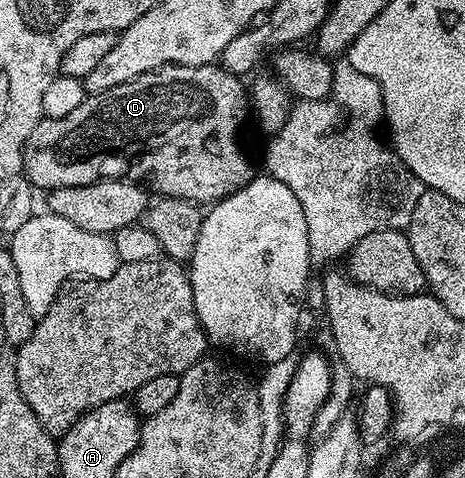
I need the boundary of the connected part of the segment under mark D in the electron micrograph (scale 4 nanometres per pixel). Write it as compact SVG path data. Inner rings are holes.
M206 63L196 67L158 67L156 71L145 73L128 83L117 85L108 91L88 94L87 98L73 109L73 113L67 114L60 119L43 118L33 129L29 136L29 141L25 145L23 154L23 174L31 182L32 187L42 189L47 187L48 192L55 191L58 187L72 187L73 185L89 185L96 183L98 179L125 179L128 181L144 181L148 179L153 186L159 190L160 196L168 199L187 199L191 203L200 205L211 205L216 201L232 195L237 189L241 189L253 177L251 163L247 160L247 155L243 152L243 147L239 144L239 130L243 127L243 118L249 115L249 91L244 80L238 75L229 73L222 65Z

